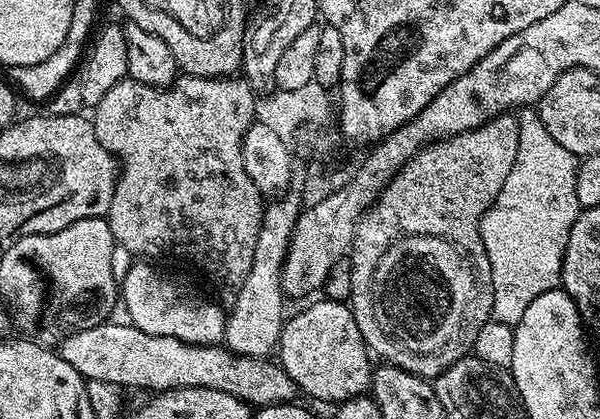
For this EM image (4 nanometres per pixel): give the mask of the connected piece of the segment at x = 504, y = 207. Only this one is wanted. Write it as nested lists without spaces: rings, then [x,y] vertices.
[[[538,115],[520,116],[518,122],[517,159],[509,171],[509,179],[505,179],[501,191],[495,196],[495,202],[483,212],[483,218],[479,221],[479,234],[489,255],[489,267],[493,275],[491,316],[512,327],[519,322],[521,315],[525,315],[529,303],[533,303],[537,295],[545,295],[545,291],[560,288],[569,231],[581,212],[577,199],[579,161],[575,154],[561,147],[561,143],[557,143],[557,139],[553,139],[553,135],[545,131]]]

